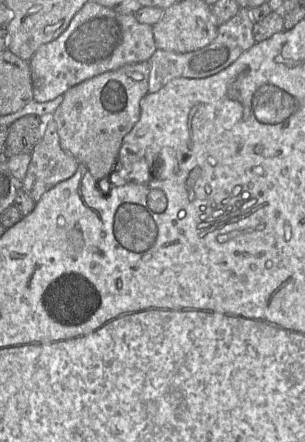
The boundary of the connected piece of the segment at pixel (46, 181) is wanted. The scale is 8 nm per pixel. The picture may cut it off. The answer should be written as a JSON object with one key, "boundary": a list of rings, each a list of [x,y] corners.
{"boundary":[[[51,117],[44,119],[44,134],[31,152],[21,189],[37,202],[49,189],[72,177],[77,169],[77,160],[60,146],[56,123]]]}

